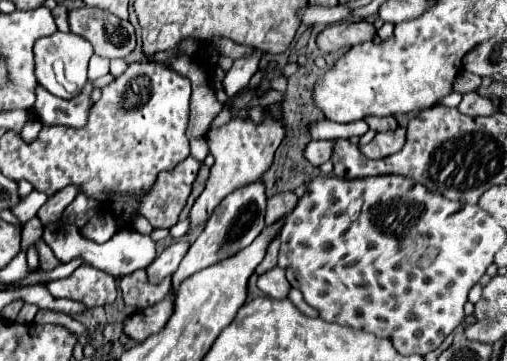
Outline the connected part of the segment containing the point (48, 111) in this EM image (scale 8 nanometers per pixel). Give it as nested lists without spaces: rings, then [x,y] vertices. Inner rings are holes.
[[[88,82],[80,96],[76,96],[72,100],[62,100],[62,98],[52,96],[50,92],[46,92],[44,88],[38,86],[34,112],[42,124],[48,124],[48,126],[60,124],[60,126],[80,128],[86,124],[88,112],[92,108],[92,102],[88,100],[90,92],[92,92],[92,86]]]

